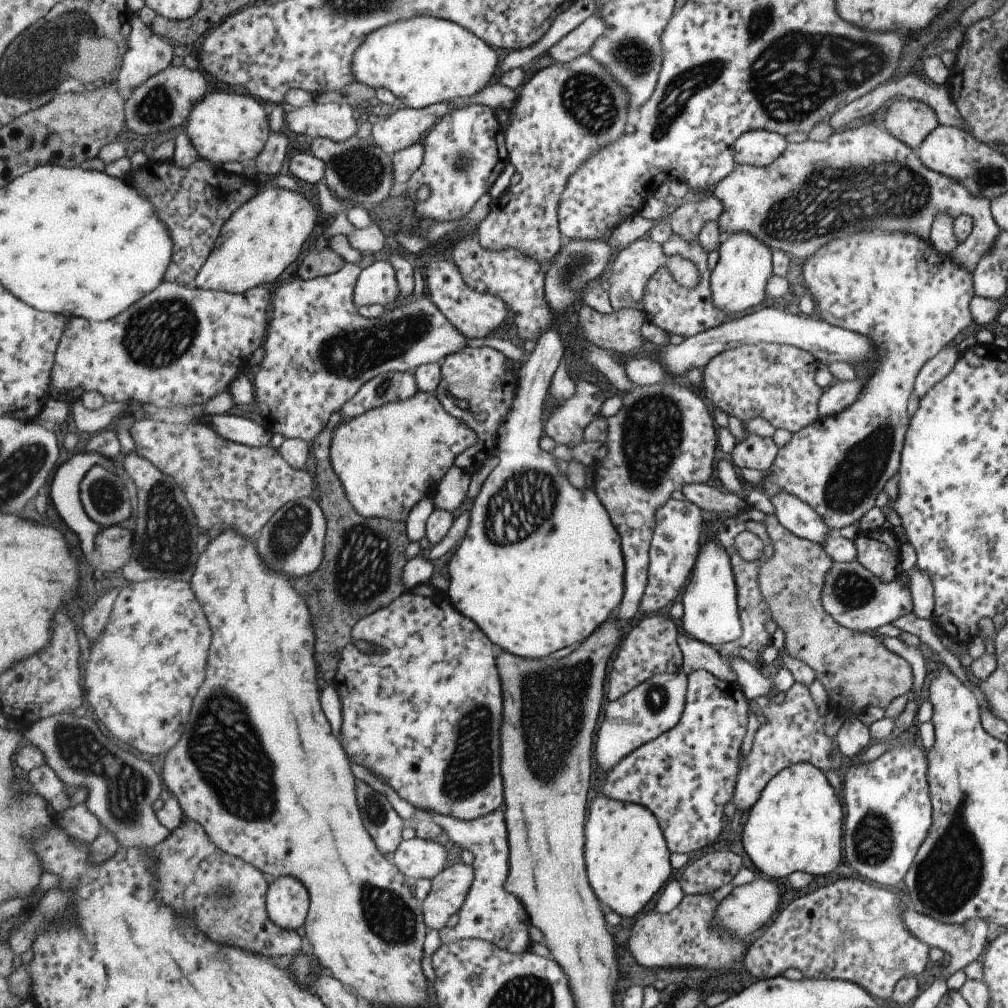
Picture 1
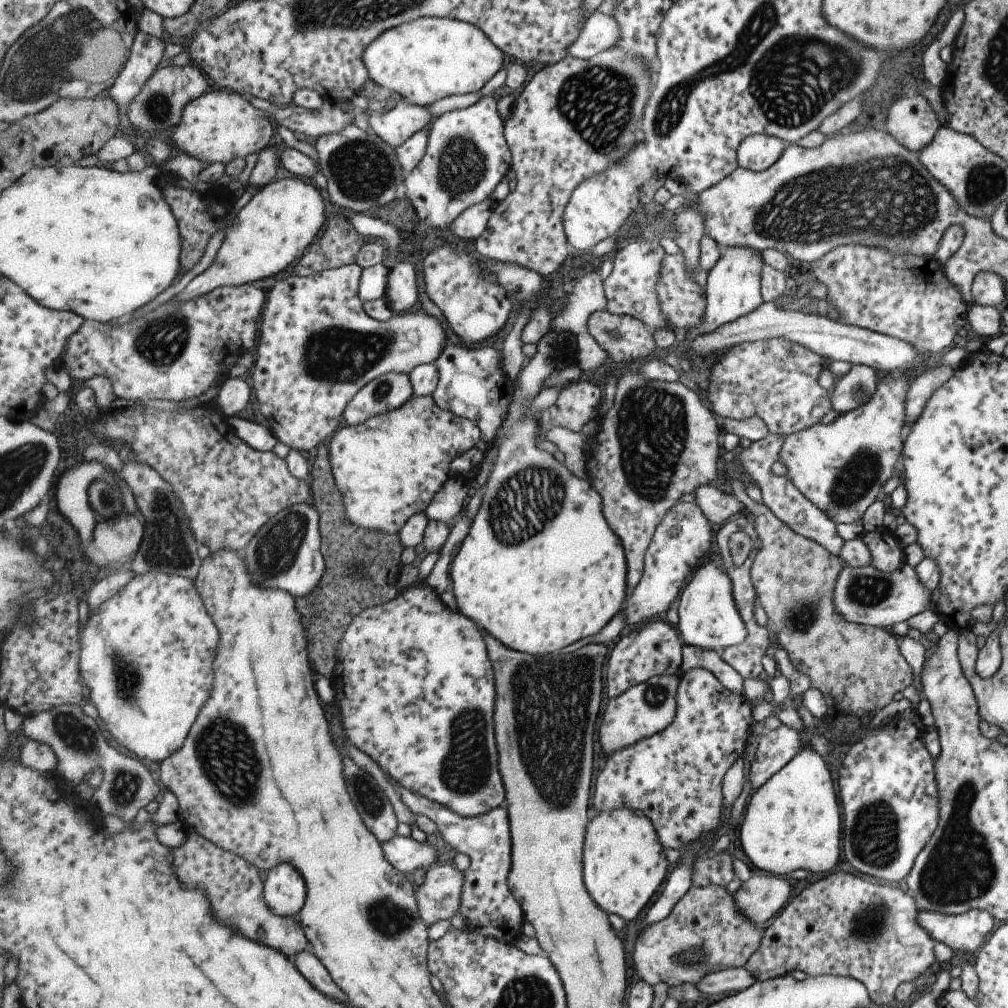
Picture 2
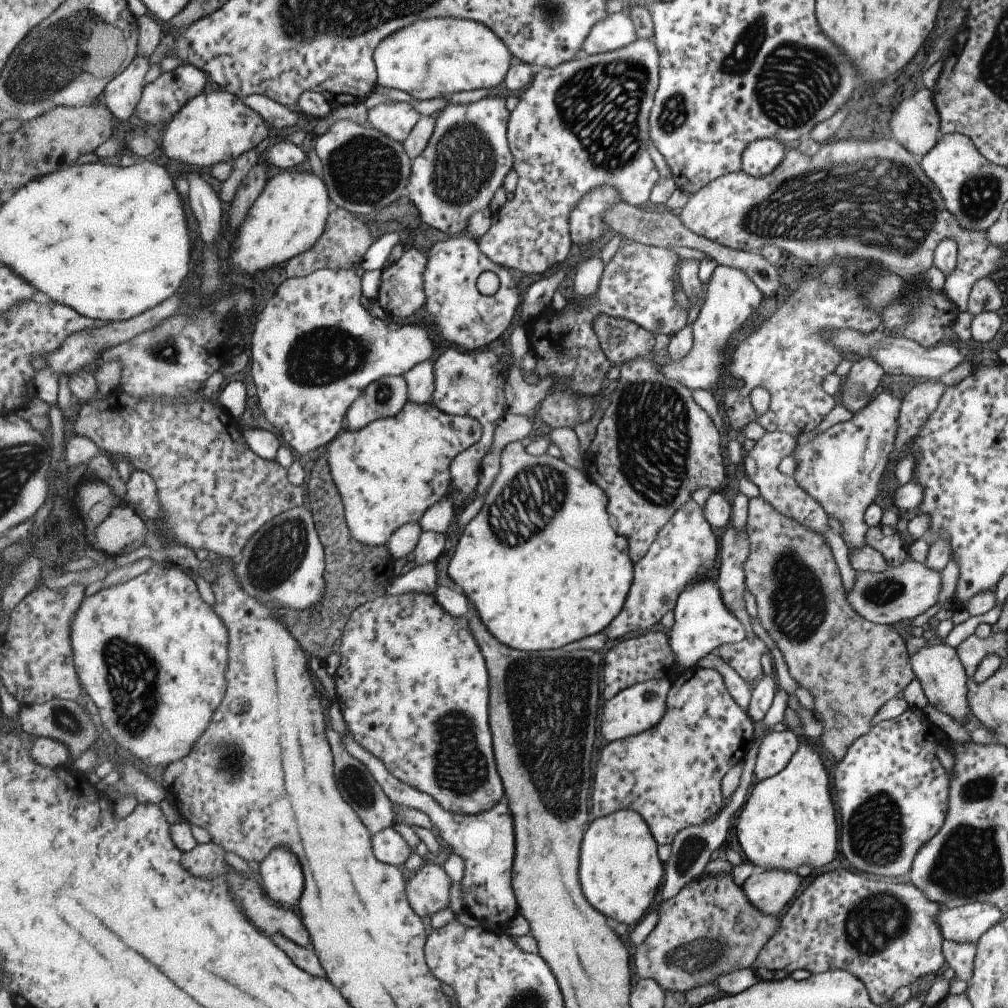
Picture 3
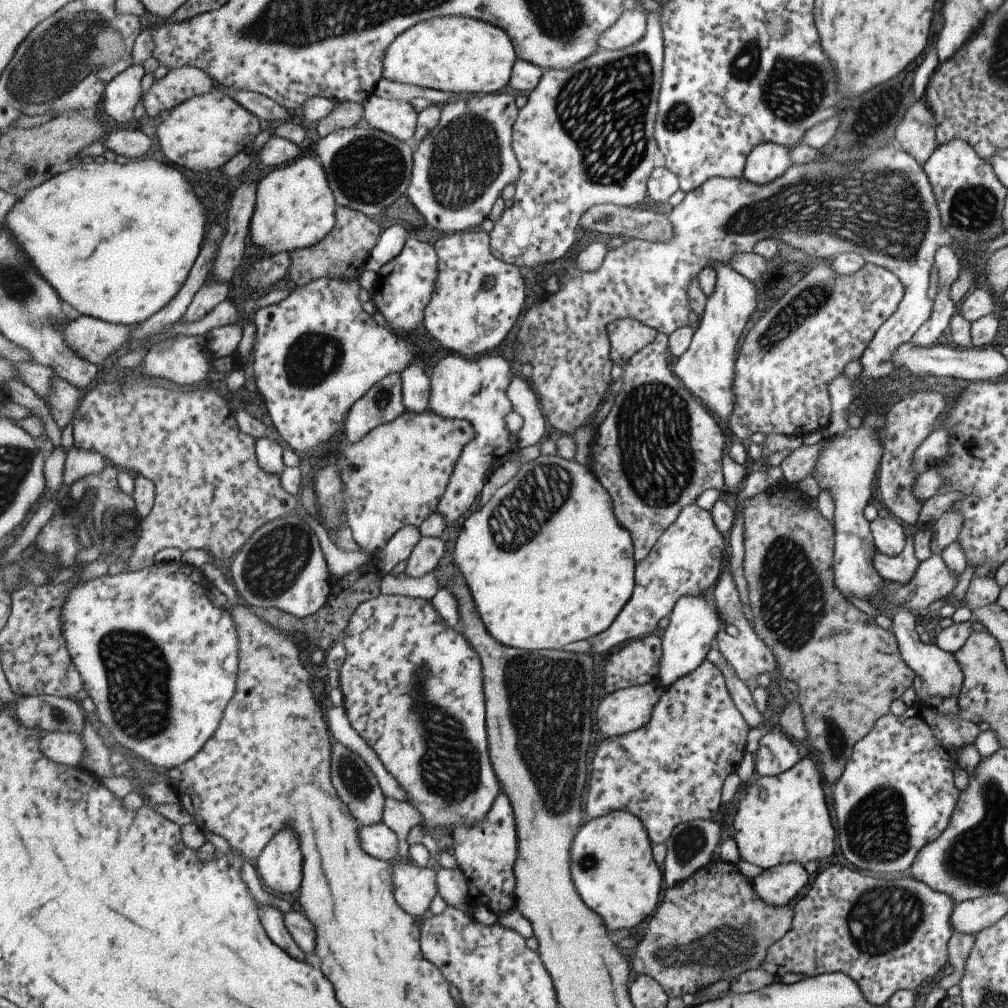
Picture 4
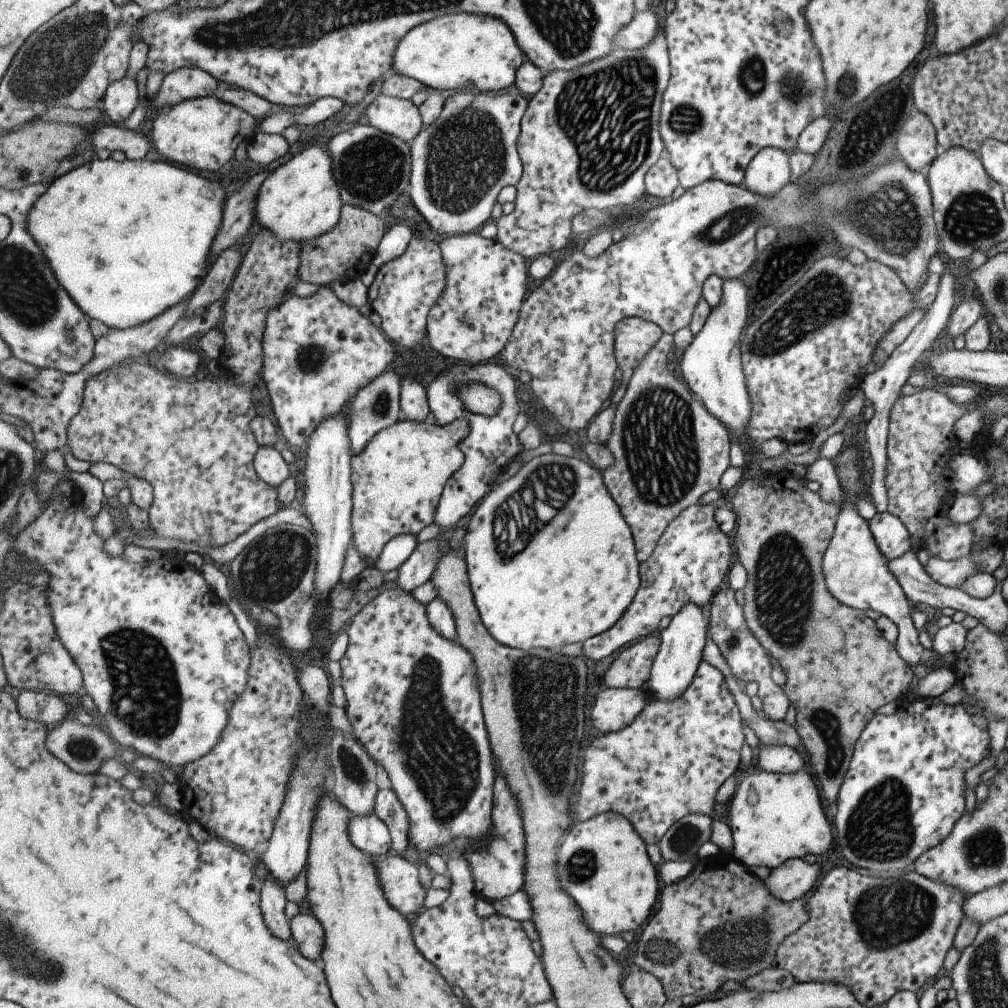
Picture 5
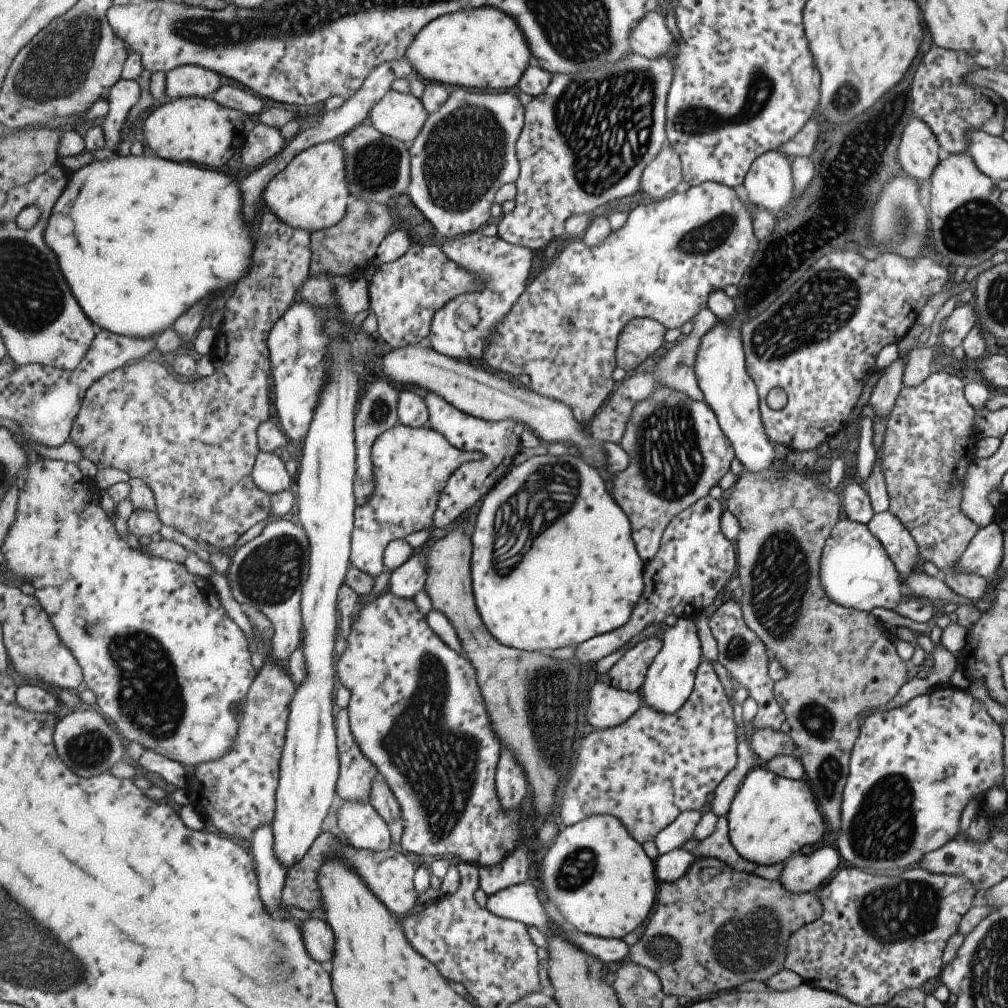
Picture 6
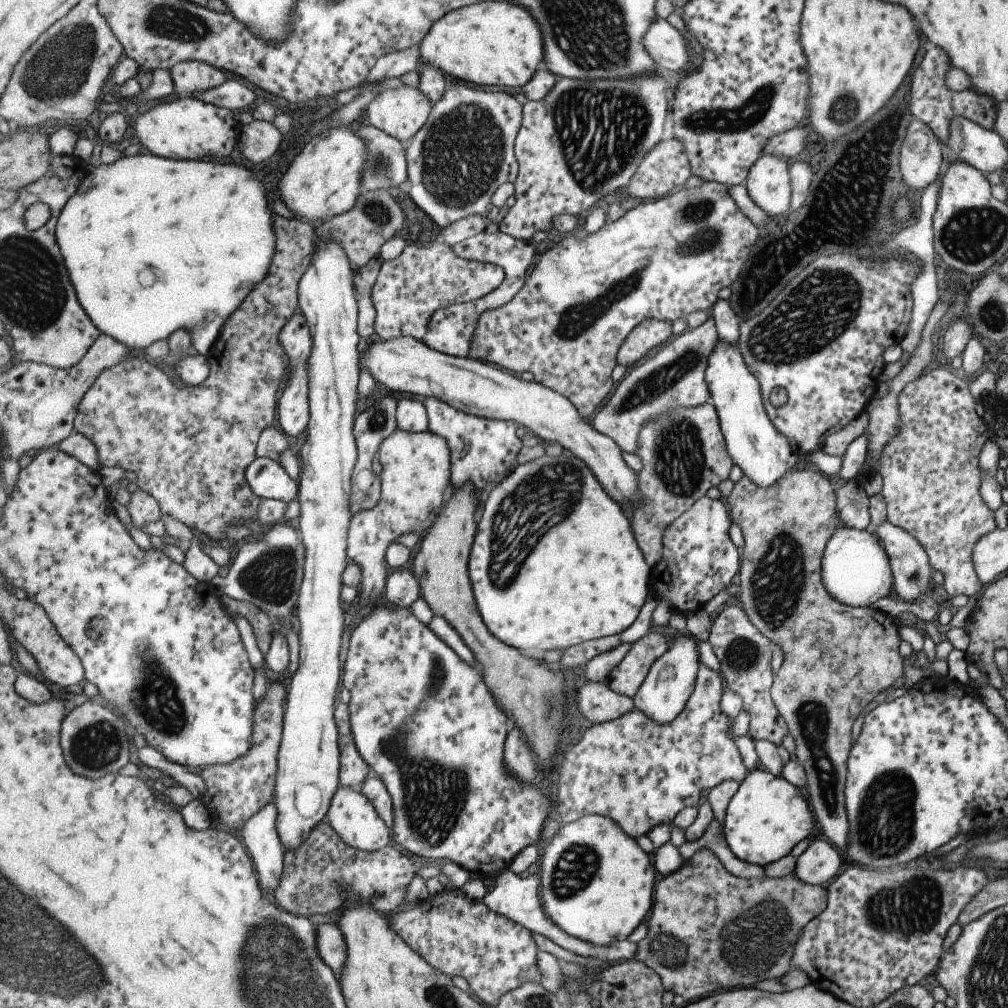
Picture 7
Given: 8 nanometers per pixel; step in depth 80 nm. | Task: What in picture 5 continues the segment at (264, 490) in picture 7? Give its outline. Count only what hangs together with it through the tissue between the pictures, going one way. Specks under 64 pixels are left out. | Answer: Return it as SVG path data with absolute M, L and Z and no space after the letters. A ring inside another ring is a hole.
M260 446L254 463L259 476L277 488L290 473L290 464L285 462L280 446Z

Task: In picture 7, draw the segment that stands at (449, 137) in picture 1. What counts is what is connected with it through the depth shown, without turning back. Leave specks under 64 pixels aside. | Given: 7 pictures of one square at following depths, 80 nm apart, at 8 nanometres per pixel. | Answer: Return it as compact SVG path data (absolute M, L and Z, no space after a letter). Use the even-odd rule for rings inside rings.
M456 81L445 96L434 104L428 123L421 128L415 139L407 145L410 198L442 230L461 218L480 214L489 217L493 208L493 194L505 182L514 183L520 175L516 155L516 138L524 126L524 104L509 92L489 92L473 88L473 84Z

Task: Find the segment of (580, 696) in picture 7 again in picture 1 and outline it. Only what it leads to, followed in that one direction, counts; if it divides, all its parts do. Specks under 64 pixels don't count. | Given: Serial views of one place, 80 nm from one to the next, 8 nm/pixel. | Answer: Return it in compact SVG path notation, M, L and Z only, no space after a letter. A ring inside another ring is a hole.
M683 670L679 673L653 675L625 696L609 702L603 712L601 730L597 732L594 752L596 762L604 774L615 769L633 751L651 743L680 723L688 703L688 675Z

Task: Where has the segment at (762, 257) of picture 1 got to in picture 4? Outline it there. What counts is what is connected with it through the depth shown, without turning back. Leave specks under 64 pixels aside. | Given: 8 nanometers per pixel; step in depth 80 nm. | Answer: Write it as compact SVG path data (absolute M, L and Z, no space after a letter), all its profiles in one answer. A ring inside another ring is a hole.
M709 260L707 266L714 270L715 282L708 303L701 316L700 324L694 332L690 349L680 356L673 365L675 376L679 377L690 388L709 412L718 418L728 418L735 410L735 392L733 392L733 358L737 354L737 340L745 322L757 304L757 291L748 278L741 276L731 267L717 260Z

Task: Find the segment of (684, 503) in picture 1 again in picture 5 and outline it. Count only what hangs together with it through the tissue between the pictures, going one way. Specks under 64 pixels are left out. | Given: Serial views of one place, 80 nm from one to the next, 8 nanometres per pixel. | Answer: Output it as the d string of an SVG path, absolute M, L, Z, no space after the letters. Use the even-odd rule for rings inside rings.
M691 505L669 523L649 560L640 564L640 590L627 612L607 631L583 642L583 657L603 660L623 646L660 631L659 620L674 617L686 604L707 606L717 592L733 552L715 519L715 506Z

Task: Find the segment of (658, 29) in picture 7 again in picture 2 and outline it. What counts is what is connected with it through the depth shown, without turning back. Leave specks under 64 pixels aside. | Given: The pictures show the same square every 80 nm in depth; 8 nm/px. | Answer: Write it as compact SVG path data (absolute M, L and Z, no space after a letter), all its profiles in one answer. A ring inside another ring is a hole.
M597 10L584 24L579 39L568 48L567 57L588 59L603 51L615 48L620 35L620 26L614 16L607 16Z

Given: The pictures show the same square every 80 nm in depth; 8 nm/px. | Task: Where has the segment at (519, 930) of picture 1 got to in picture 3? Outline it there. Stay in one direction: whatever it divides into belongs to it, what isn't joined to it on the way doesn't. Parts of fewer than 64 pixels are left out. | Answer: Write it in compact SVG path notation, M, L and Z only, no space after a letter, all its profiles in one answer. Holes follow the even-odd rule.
M351 734L343 742L347 744L349 752L353 752L353 756L357 756L369 767L393 803L424 812L432 818L439 830L440 839L445 840L446 844L452 847L453 852L465 859L466 873L462 880L465 911L486 929L500 935L507 935L511 920L520 912L520 904L511 886L511 870L513 870L513 858L515 858L515 830L513 830L513 816L511 816L507 798L501 800L497 808L481 816L451 812L441 806L441 803L430 794L421 792L418 788L393 776L384 762L355 742Z

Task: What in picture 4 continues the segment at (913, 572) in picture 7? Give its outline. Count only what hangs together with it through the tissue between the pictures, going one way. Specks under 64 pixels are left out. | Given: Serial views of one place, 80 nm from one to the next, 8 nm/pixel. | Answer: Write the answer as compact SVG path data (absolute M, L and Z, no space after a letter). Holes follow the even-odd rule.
M893 517L873 519L869 523L875 550L888 557L896 557L904 547L901 523Z

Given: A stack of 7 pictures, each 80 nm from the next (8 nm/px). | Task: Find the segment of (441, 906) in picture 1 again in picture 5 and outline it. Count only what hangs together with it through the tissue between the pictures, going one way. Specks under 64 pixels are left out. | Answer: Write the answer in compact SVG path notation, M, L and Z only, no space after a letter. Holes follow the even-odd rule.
M393 852L374 859L390 903L410 919L421 913L427 889L419 880L419 868Z

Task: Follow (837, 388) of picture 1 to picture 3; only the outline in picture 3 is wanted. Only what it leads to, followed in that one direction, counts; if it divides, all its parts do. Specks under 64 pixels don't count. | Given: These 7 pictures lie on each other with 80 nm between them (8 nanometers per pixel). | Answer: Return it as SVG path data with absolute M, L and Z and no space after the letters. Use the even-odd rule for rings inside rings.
M870 357L853 360L849 372L841 380L837 402L840 400L841 405L851 413L863 408L869 402L883 373L880 365L875 364Z

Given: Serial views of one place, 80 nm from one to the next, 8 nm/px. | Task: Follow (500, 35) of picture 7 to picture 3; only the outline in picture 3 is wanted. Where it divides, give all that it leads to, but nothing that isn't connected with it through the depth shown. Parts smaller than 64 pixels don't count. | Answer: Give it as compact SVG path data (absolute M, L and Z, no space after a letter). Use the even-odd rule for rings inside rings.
M455 17L418 20L379 43L374 58L377 84L397 88L417 100L431 100L499 86L512 66L512 52L493 29L477 21Z

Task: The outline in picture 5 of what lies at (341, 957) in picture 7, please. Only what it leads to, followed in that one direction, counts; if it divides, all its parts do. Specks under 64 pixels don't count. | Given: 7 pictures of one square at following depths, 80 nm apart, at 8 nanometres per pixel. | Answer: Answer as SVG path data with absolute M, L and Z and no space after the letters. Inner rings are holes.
M301 912L291 920L291 928L293 928L293 938L299 944L303 956L309 956L309 960L321 958L321 948L325 942L325 932L321 922L313 914Z

